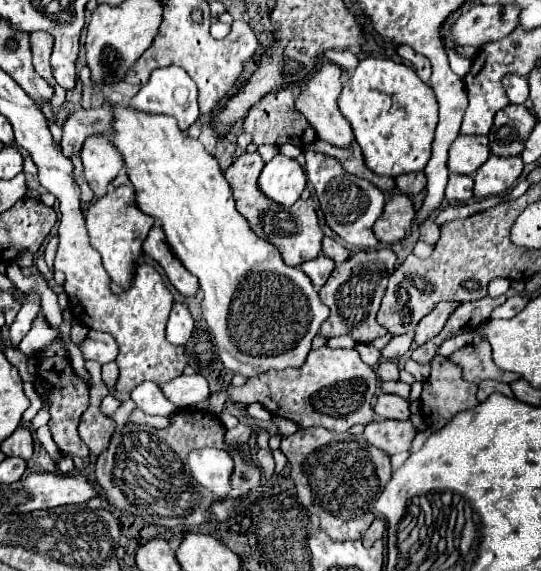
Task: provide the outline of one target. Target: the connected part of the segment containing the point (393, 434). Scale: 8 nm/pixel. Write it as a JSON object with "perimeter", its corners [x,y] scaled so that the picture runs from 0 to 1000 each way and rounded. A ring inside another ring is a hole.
{"perimeter":[[[689,737],[675,748],[675,769],[719,800],[756,790],[767,765],[771,751],[760,737]]]}

